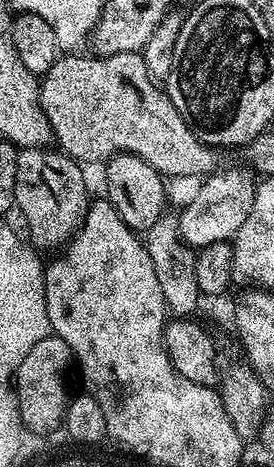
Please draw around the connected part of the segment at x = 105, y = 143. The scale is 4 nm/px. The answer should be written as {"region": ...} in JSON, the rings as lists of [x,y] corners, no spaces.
{"region":[[[141,52],[78,56],[82,55],[59,56],[41,78],[38,91],[61,152],[79,163],[102,163],[116,153],[131,153],[166,179],[205,179],[218,172],[219,150],[191,131],[172,99],[148,75]]]}

